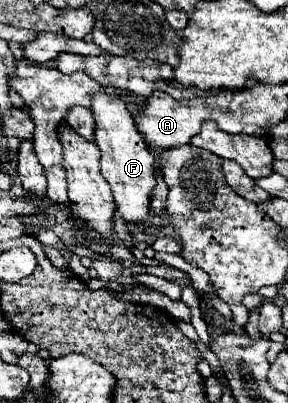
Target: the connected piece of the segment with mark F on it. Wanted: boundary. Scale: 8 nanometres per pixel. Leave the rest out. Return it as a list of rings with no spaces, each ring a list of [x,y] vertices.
[[[95,94],[93,96],[93,116],[95,116],[95,144],[101,148],[101,174],[109,182],[117,214],[127,224],[145,222],[151,214],[151,192],[155,188],[155,156],[147,150],[149,146],[139,136],[135,120],[119,96]]]

